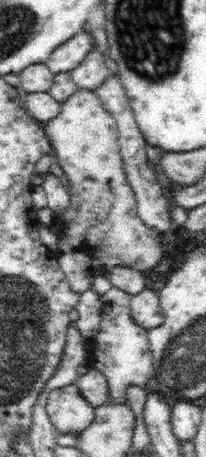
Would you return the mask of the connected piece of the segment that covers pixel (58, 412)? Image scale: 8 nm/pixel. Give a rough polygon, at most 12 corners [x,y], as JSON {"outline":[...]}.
{"outline":[[73,382],[50,392],[46,411],[58,435],[81,434],[95,407]]}

